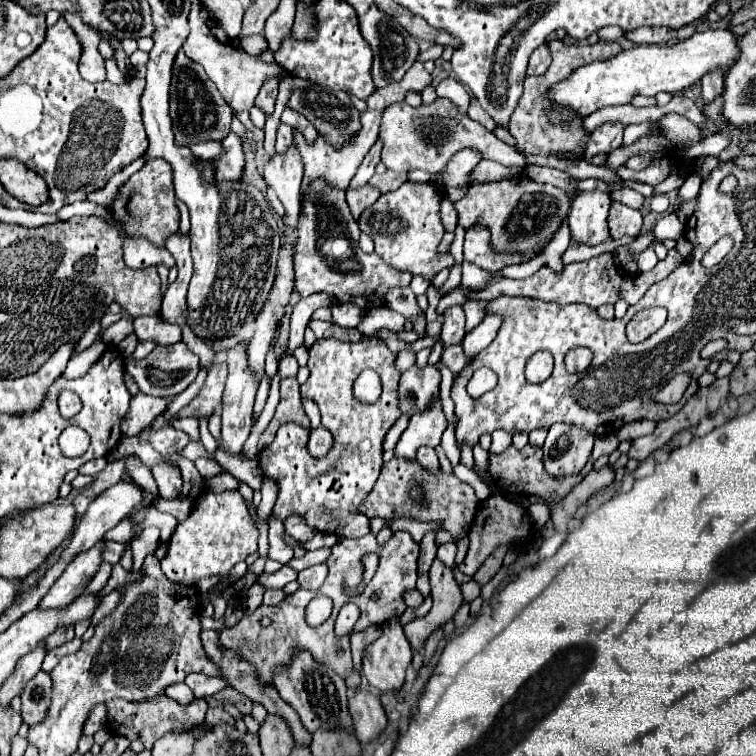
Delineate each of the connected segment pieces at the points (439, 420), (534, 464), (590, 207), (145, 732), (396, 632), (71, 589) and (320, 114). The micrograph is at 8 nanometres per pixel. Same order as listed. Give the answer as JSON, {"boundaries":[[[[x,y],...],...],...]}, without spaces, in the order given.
{"boundaries":[[[[436,395],[428,409],[412,415],[408,429],[402,433],[402,437],[396,445],[396,457],[416,459],[418,447],[422,447],[422,445],[438,447],[442,441],[442,435],[438,435],[438,429],[446,431],[446,425],[448,425],[448,421],[442,411],[440,395]]],[[[528,445],[526,449],[514,449],[514,447],[508,447],[506,451],[494,455],[490,453],[488,457],[488,471],[494,479],[494,483],[508,491],[508,493],[526,493],[526,495],[540,495],[544,499],[550,499],[550,501],[556,501],[560,499],[560,495],[566,495],[576,483],[580,483],[580,473],[574,473],[574,475],[566,475],[566,477],[552,477],[546,473],[544,465],[542,465],[542,449],[538,447],[532,447]]],[[[580,191],[572,201],[568,219],[572,229],[572,245],[598,245],[602,241],[608,241],[608,209],[610,201],[606,201],[606,193]]],[[[158,695],[152,697],[148,701],[126,701],[126,699],[110,699],[106,701],[106,715],[112,717],[114,721],[130,721],[134,733],[138,735],[138,739],[144,743],[146,749],[152,749],[152,745],[164,737],[168,731],[174,733],[184,733],[188,731],[192,725],[202,725],[204,723],[204,715],[208,711],[208,703],[204,699],[196,699],[190,705],[180,705],[174,699],[170,699],[168,695]]],[[[400,617],[382,625],[382,635],[362,655],[362,675],[378,691],[396,691],[404,685],[406,667],[412,661],[412,647],[404,635]]],[[[100,541],[92,551],[86,551],[84,555],[78,555],[64,575],[52,585],[48,595],[38,603],[40,609],[64,609],[68,603],[72,603],[74,597],[78,597],[84,587],[88,585],[88,579],[96,573],[96,567],[100,567],[100,547],[104,541]]],[[[306,85],[304,89],[294,89],[286,101],[288,109],[300,111],[332,147],[344,147],[360,131],[360,111],[352,105],[350,97],[344,91],[332,91],[320,85]]]]}

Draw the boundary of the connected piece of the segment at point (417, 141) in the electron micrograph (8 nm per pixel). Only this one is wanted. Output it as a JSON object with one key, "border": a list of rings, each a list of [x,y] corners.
{"border":[[[436,99],[436,103],[422,105],[418,109],[406,103],[396,103],[388,107],[388,111],[384,111],[382,115],[380,139],[384,141],[382,163],[396,173],[422,169],[436,177],[446,169],[450,157],[464,147],[476,147],[484,155],[484,159],[498,161],[506,167],[530,167],[524,161],[524,155],[520,155],[514,147],[502,143],[494,133],[486,131],[468,115],[462,115],[448,99]]]}

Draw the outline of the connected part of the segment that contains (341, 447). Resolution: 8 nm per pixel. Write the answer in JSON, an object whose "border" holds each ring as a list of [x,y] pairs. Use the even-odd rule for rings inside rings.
{"border":[[[330,337],[318,339],[310,347],[310,377],[302,385],[302,395],[318,403],[322,425],[332,433],[334,443],[328,455],[316,459],[306,451],[310,429],[291,422],[283,424],[276,433],[276,439],[260,451],[258,463],[262,473],[274,477],[280,487],[272,513],[282,521],[294,513],[300,513],[304,515],[308,527],[314,527],[320,533],[334,533],[338,537],[362,537],[368,533],[368,517],[358,515],[356,507],[376,483],[382,467],[384,437],[394,421],[402,415],[398,407],[400,371],[394,363],[396,353],[392,353],[380,341],[346,343]],[[364,369],[374,369],[382,381],[382,393],[374,403],[362,403],[352,393],[352,385]]]}

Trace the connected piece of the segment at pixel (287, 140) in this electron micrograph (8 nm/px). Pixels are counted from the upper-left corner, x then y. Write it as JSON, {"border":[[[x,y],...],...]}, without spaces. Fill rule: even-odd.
{"border":[[[280,123],[278,131],[276,131],[276,143],[274,143],[276,151],[278,151],[278,153],[284,153],[290,143],[292,143],[292,129],[290,129],[288,125]]]}

